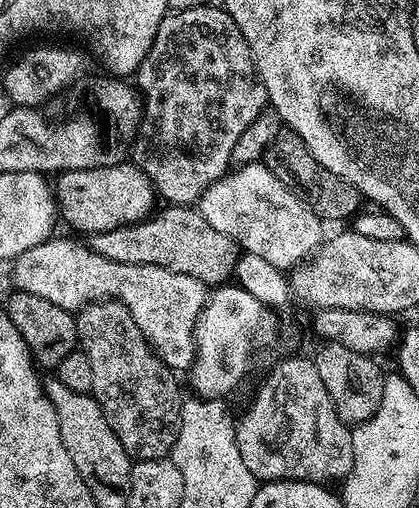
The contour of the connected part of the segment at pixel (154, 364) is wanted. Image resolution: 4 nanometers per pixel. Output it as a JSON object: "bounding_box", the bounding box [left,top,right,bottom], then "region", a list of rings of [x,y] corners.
{"bounding_box":[76,299,183,461],"region":[[[110,299],[108,301],[95,301],[92,305],[85,306],[76,314],[77,318],[77,339],[80,348],[84,349],[87,359],[91,359],[91,372],[93,377],[93,392],[91,396],[97,400],[99,407],[103,411],[103,415],[107,419],[107,423],[111,423],[111,431],[115,431],[115,435],[119,435],[119,443],[123,443],[123,447],[128,451],[130,458],[137,461],[160,461],[168,458],[173,451],[173,444],[177,438],[177,432],[181,426],[181,403],[183,400],[183,392],[177,386],[178,374],[167,368],[161,362],[161,356],[153,352],[153,346],[149,344],[148,339],[143,335],[143,331],[139,327],[139,323],[135,323],[130,306],[124,305],[121,301]]]}

